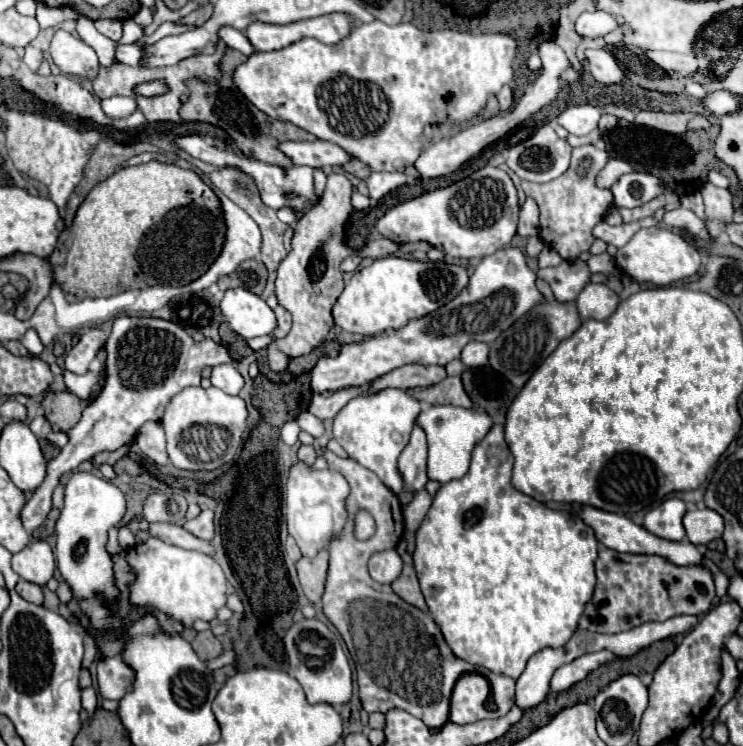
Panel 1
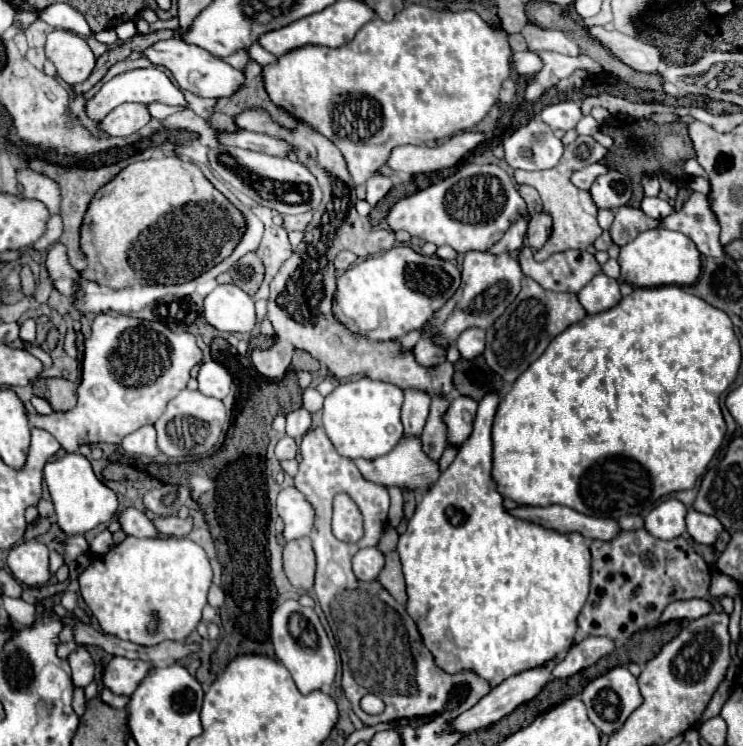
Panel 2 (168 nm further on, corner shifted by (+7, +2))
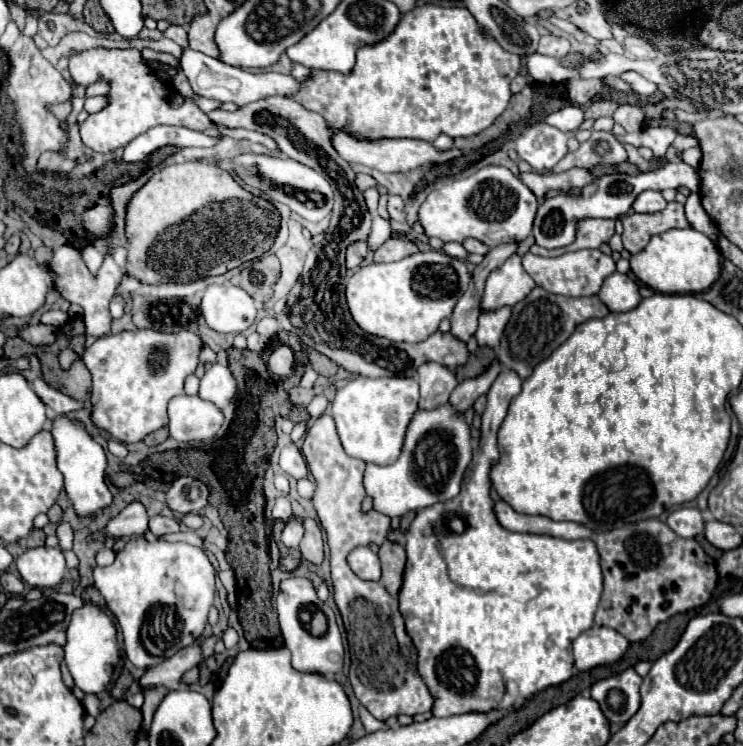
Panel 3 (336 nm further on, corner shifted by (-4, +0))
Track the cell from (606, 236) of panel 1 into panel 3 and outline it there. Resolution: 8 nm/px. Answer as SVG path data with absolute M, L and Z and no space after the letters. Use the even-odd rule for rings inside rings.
M689 194L687 202L685 202L685 216L687 216L687 222L691 228L695 228L697 232L703 232L713 244L719 242L719 228L713 224L709 214L705 212L699 194Z

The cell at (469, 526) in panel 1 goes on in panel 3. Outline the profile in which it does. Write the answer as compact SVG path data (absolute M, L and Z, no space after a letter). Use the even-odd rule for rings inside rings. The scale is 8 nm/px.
M501 372L487 392L487 408L481 416L481 438L479 446L473 450L473 460L467 466L461 482L461 492L449 502L439 502L429 508L423 508L417 512L415 520L411 522L409 530L405 532L405 550L407 550L407 566L403 574L403 588L399 592L399 610L405 616L407 634L413 638L413 644L419 650L419 674L423 676L425 684L435 692L435 708L431 710L433 716L453 716L453 714L465 714L465 712L489 712L499 710L506 713L511 709L519 709L527 700L536 693L557 686L561 682L567 682L573 672L573 640L589 630L593 626L593 614L601 598L603 590L603 576L599 566L599 554L593 544L593 540L563 540L553 536L539 536L539 534L525 534L525 532L511 532L503 528L495 516L495 502L491 498L491 480L489 472L499 460L497 450L497 432L507 416L507 408L511 400L521 392L521 378L515 376L515 372Z

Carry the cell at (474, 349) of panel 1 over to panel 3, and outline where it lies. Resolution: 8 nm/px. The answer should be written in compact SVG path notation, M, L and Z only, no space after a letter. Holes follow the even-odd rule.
M501 308L499 312L483 312L479 316L479 328L475 332L477 344L481 348L485 348L485 346L497 348L509 316L511 316L511 308Z

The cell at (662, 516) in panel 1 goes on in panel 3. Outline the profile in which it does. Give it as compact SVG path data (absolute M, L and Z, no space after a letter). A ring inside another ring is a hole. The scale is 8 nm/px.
M697 508L673 510L667 518L667 526L683 538L695 538L695 536L703 534L703 518L701 518L701 512Z

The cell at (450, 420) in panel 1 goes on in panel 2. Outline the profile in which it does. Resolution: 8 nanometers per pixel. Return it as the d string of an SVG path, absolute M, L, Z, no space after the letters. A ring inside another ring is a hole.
M456 396L450 402L450 408L446 412L446 424L448 424L448 442L460 446L472 432L472 422L476 416L476 402L470 396Z

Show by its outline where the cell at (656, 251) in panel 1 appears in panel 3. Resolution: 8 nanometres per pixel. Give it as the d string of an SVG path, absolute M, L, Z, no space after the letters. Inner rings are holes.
M673 228L651 238L651 242L629 258L631 272L639 282L663 294L699 294L705 292L717 278L721 268L721 254L707 236L693 228Z

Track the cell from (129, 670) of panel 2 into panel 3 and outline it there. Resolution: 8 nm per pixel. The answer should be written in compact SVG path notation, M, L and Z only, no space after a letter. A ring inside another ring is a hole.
M187 646L183 650L179 650L175 656L163 660L157 666L151 666L143 672L143 676L139 678L139 686L143 690L153 690L153 688L167 688L167 690L175 690L179 688L179 680L181 676L197 666L201 662L201 650L199 646Z

